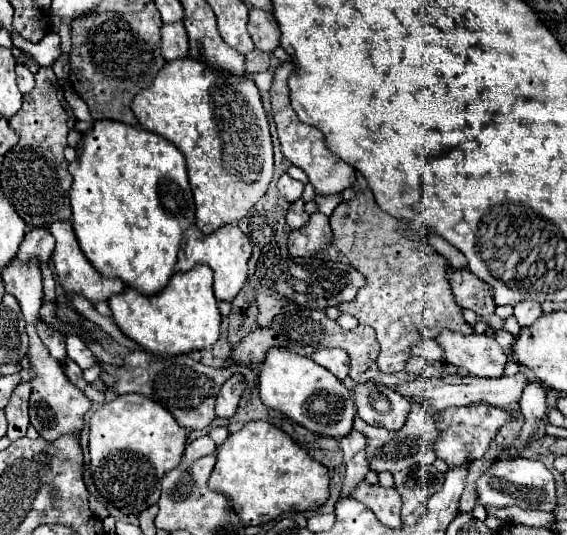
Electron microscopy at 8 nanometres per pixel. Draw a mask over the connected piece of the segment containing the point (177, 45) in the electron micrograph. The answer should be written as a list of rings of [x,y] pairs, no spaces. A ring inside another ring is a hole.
[[[167,23],[161,29],[161,53],[167,61],[175,61],[175,59],[183,59],[187,57],[189,45],[187,45],[187,31],[183,27],[183,23]]]

